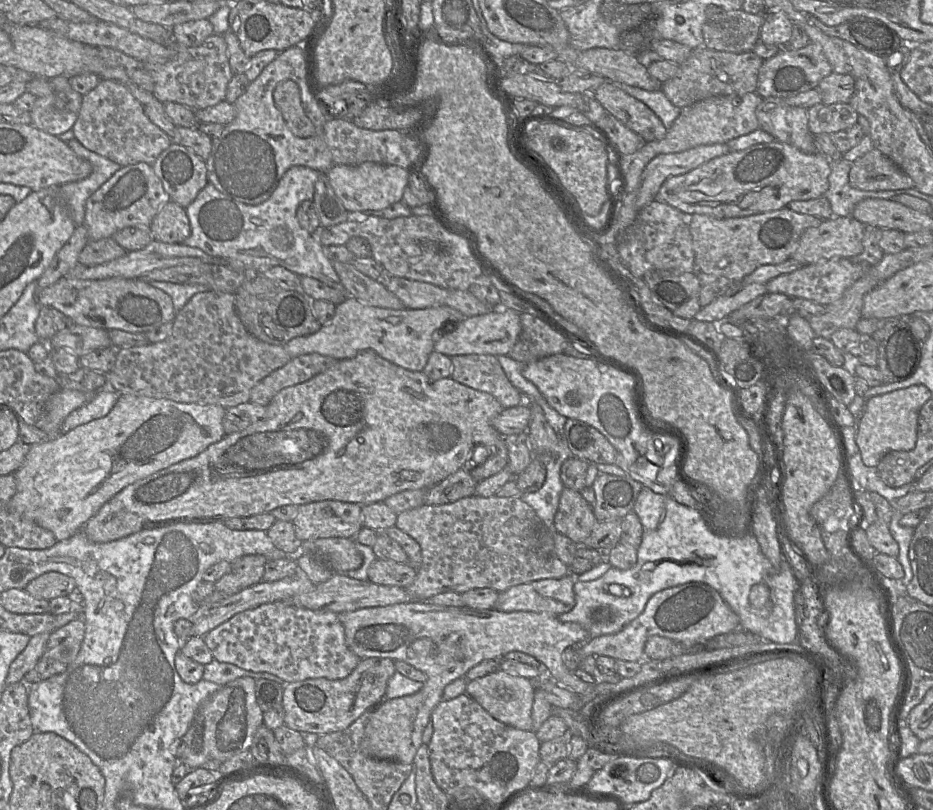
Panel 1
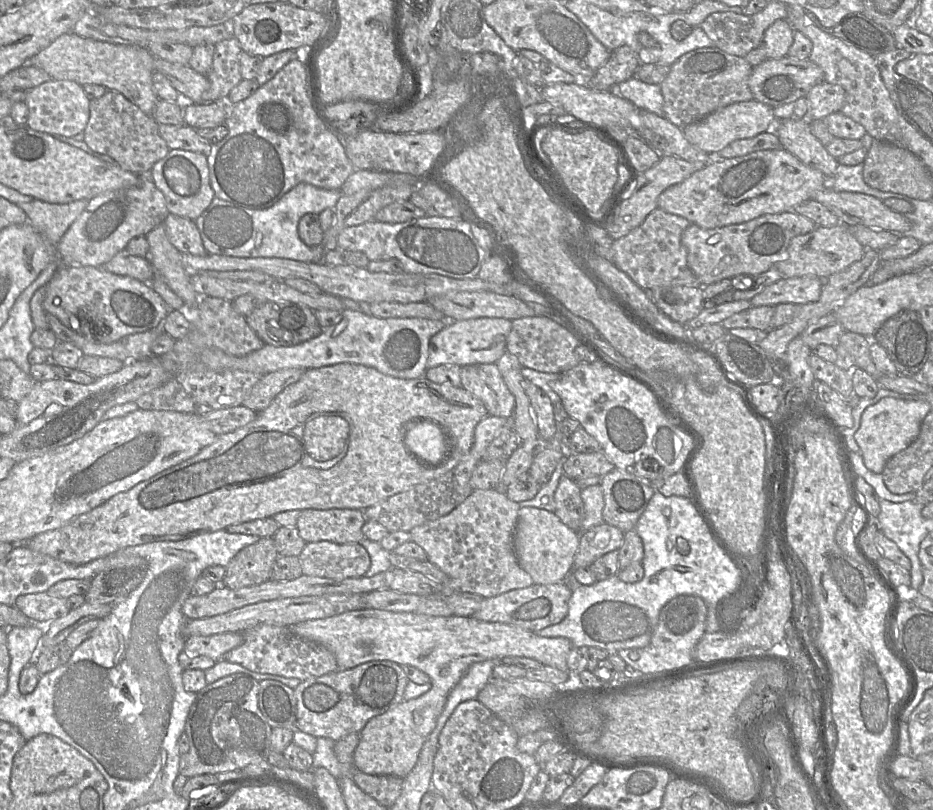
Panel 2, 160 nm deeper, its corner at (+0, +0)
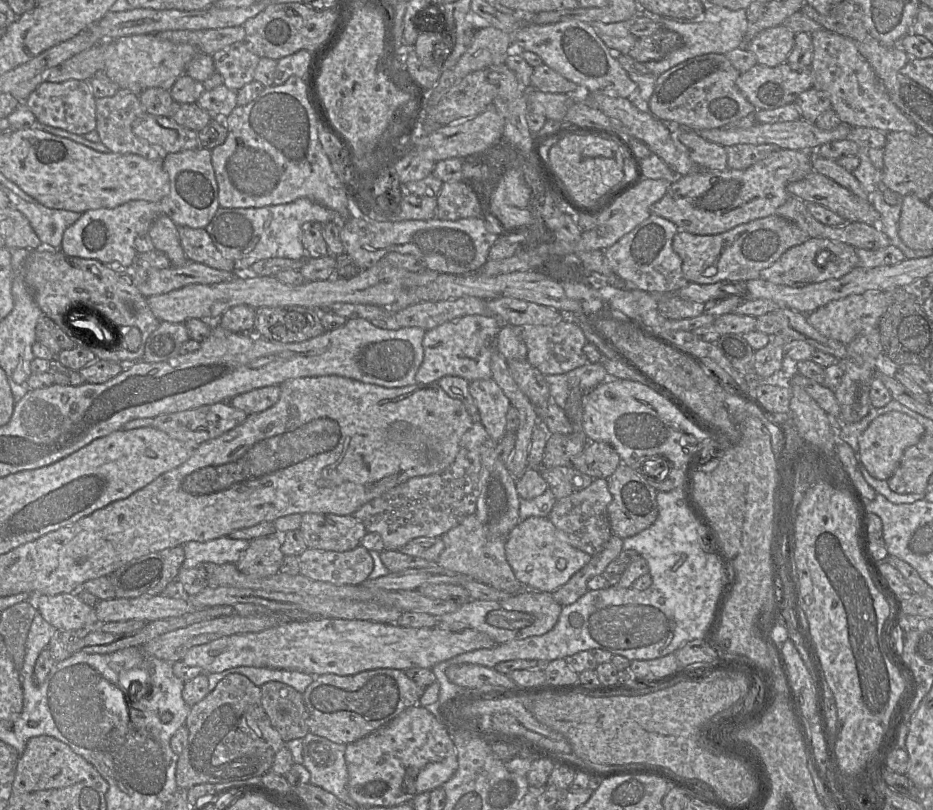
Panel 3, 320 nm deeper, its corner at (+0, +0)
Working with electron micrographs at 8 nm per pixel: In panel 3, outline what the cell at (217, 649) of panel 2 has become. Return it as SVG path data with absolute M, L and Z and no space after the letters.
M314 617L304 621L280 623L261 632L235 634L192 647L182 658L187 666L198 666L206 674L251 666L294 670L311 675L354 675L363 671L390 668L429 668L460 654L489 649L497 643L474 629L459 632L435 627L410 628L397 623L370 620Z

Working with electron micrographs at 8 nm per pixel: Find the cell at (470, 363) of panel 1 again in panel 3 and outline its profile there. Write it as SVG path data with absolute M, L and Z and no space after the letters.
M492 378L470 382L469 392L490 442L497 443L506 433L506 413L511 406L510 400Z

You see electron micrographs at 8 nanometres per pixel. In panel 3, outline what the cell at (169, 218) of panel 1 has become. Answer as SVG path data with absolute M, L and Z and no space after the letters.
M178 227L181 247L190 262L221 271L236 272L236 263L223 257L204 228Z

